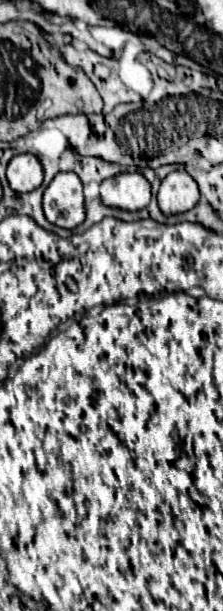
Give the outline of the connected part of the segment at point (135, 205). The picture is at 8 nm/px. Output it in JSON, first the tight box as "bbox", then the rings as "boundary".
{"bbox":[100,173,150,211],"boundary":[[[140,173],[110,177],[100,187],[100,201],[122,211],[140,211],[150,203],[150,183]]]}

